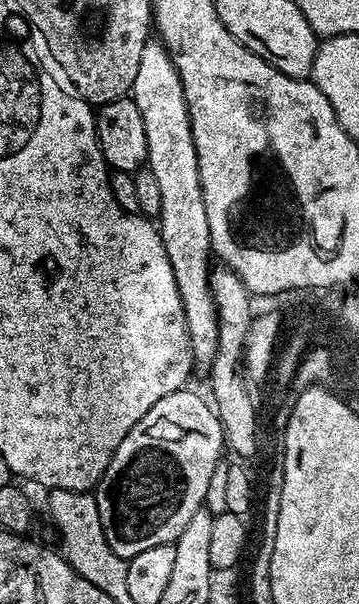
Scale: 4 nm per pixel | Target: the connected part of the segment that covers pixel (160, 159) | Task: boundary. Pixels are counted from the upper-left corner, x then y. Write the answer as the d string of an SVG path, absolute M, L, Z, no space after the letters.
M150 37L146 45L142 45L142 62L138 64L130 97L134 105L138 105L138 113L142 113L142 125L146 125L146 170L154 173L158 189L162 192L158 226L162 245L166 245L166 257L170 257L170 269L174 269L174 281L178 281L178 293L182 297L192 362L197 368L207 369L216 356L220 324L210 289L210 276L214 270L210 221L206 221L206 201L202 201L198 153L194 149L186 93L182 89L178 69L174 69L174 61L170 61L170 53L158 37Z

